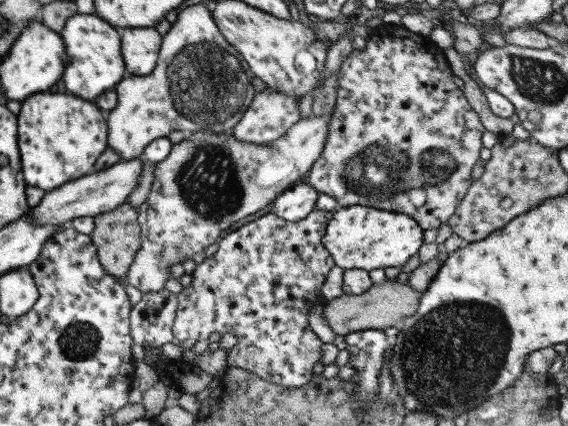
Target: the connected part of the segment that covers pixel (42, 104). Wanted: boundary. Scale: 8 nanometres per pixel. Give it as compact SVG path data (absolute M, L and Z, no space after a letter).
M35 94L25 98L20 104L16 116L17 146L20 155L20 168L25 184L52 191L69 181L87 174L93 168L93 162L97 156L107 148L107 126L101 110L93 106L91 102L85 102L81 98L69 96L69 94Z

